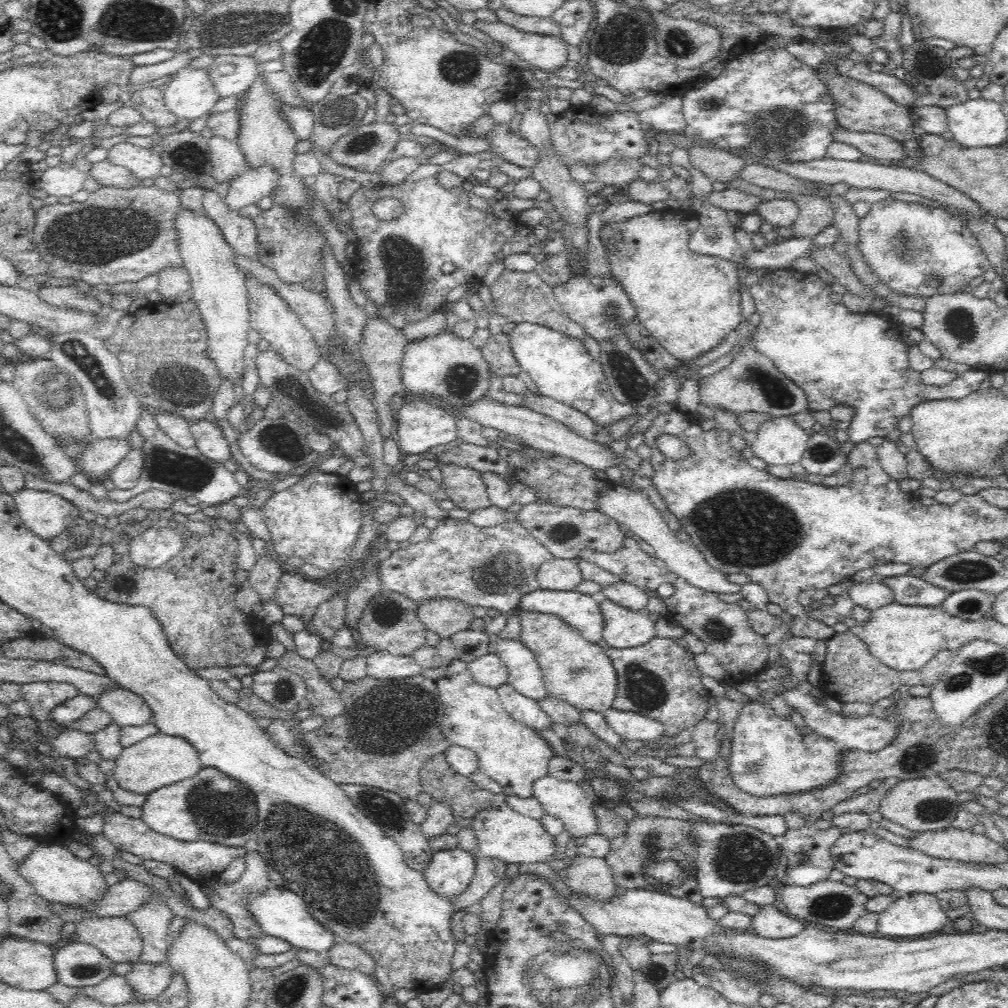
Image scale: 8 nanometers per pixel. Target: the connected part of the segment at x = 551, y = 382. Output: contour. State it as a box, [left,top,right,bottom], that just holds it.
[509,322,639,429]

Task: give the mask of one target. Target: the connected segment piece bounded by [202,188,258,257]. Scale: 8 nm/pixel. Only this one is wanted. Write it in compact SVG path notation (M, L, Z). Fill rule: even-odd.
M203 188L203 210L220 227L224 240L238 255L254 257L258 251L258 230L254 219L240 216L239 211L232 210L224 199L215 188Z

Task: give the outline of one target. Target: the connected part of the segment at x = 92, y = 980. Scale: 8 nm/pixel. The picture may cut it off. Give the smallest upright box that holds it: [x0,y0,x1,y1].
[54,940,116,988]

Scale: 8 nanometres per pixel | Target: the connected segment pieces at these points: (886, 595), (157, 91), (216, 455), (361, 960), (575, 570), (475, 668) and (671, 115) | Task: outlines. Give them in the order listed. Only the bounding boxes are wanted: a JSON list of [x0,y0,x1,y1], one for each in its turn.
[[848,580,896,612],[131,86,179,129],[191,417,231,463],[325,942,374,976],[538,560,584,592],[468,653,508,689],[640,94,687,133]]

